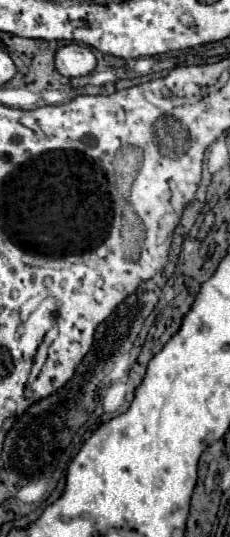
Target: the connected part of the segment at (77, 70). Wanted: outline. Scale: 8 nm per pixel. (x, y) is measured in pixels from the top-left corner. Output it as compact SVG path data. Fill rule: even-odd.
M68 44L56 52L56 68L62 76L86 76L96 68L96 56L88 46Z

